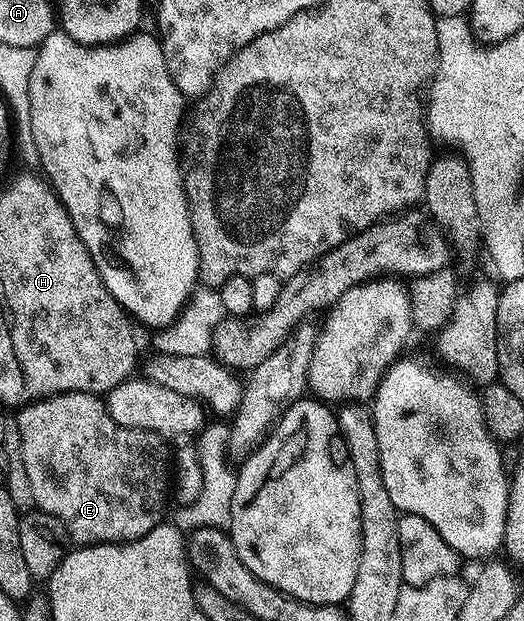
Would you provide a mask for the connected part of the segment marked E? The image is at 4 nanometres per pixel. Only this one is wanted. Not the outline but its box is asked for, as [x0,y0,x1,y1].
[16,393,172,547]

